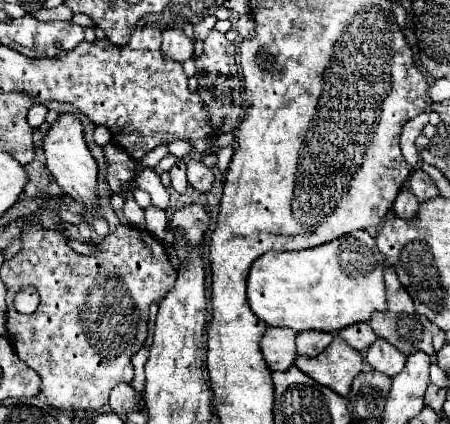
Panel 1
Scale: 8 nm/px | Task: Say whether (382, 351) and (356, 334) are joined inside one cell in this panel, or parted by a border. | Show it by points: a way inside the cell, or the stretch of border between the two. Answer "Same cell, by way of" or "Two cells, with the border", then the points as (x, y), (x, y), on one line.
Two cells, with the border (365, 355), (366, 352), (369, 350), (369, 347), (378, 338)

